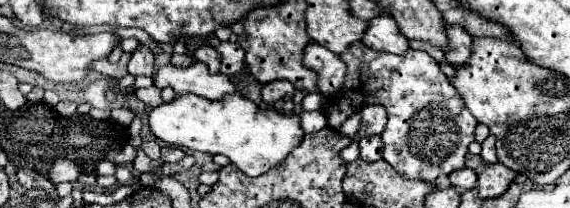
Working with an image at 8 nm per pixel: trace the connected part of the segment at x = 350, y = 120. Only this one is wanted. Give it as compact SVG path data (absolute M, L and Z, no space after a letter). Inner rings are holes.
M353 113L351 117L347 117L347 121L339 129L339 133L343 133L349 139L355 137L355 131L359 131L359 113Z

